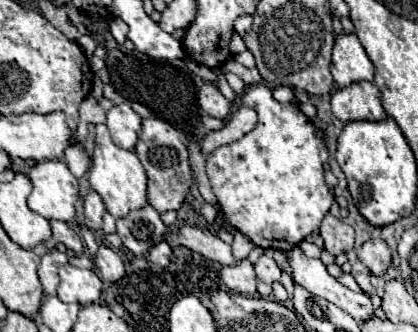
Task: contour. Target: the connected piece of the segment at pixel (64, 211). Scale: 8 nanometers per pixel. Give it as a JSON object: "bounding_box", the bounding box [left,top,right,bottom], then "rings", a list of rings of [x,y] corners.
{"bounding_box":[29,160,79,222],"rings":[[[43,160],[29,172],[33,190],[29,208],[47,220],[71,222],[75,216],[75,200],[79,196],[79,180],[61,160]]]}

